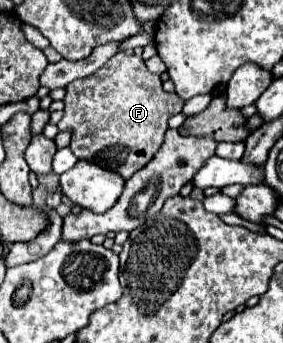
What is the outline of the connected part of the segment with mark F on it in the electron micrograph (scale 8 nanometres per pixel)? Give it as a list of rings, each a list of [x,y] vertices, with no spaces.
[[[118,52],[92,76],[68,84],[64,104],[64,116],[58,128],[72,132],[70,150],[74,156],[128,178],[158,152],[168,120],[182,112],[184,100],[176,92],[164,92],[160,76],[152,74],[140,56]]]

